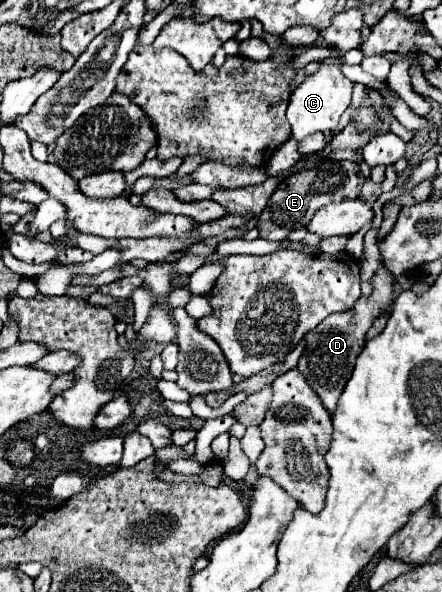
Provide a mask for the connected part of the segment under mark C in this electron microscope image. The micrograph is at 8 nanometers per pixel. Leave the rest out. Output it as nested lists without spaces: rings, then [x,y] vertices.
[[[321,64],[315,76],[307,76],[305,82],[293,92],[287,106],[287,120],[295,140],[303,140],[313,132],[333,130],[333,120],[339,120],[339,106],[347,104],[347,92],[353,88],[353,82],[345,78],[337,64]]]

